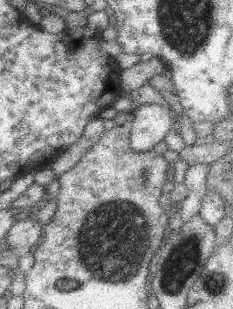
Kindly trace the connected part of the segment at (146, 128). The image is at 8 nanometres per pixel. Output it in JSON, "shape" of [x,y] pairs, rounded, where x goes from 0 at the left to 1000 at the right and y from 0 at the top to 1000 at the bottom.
{"shape":[[[609,337],[571,359],[562,398],[562,479],[588,492],[631,492],[704,456],[730,424],[738,379],[721,350],[687,337]]]}

